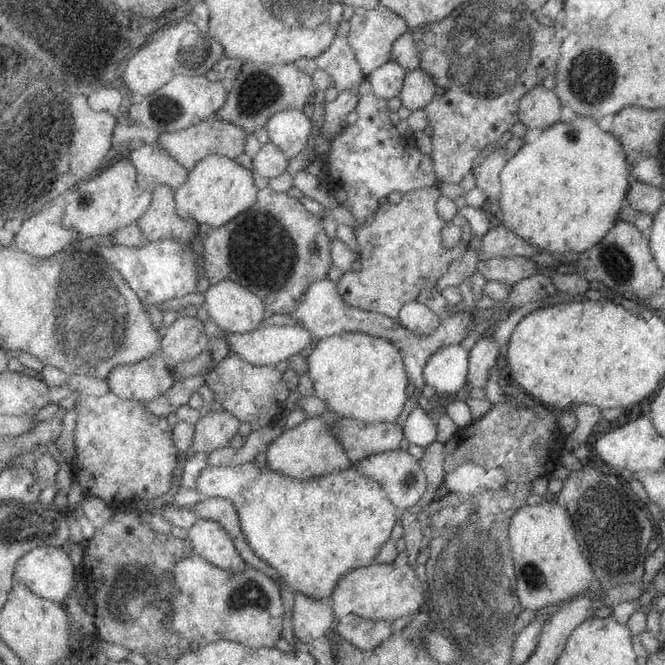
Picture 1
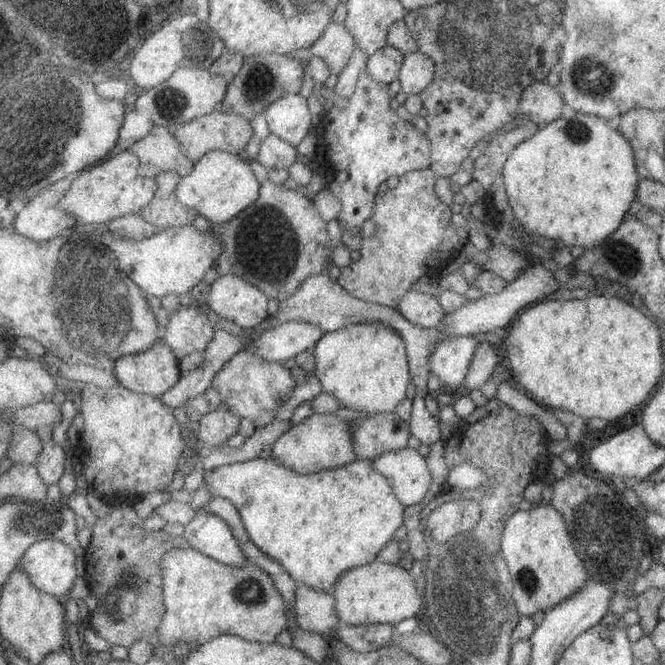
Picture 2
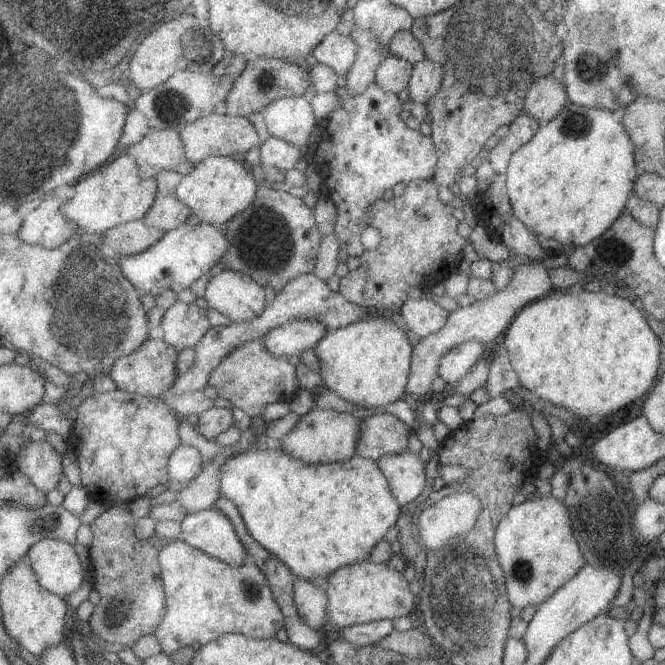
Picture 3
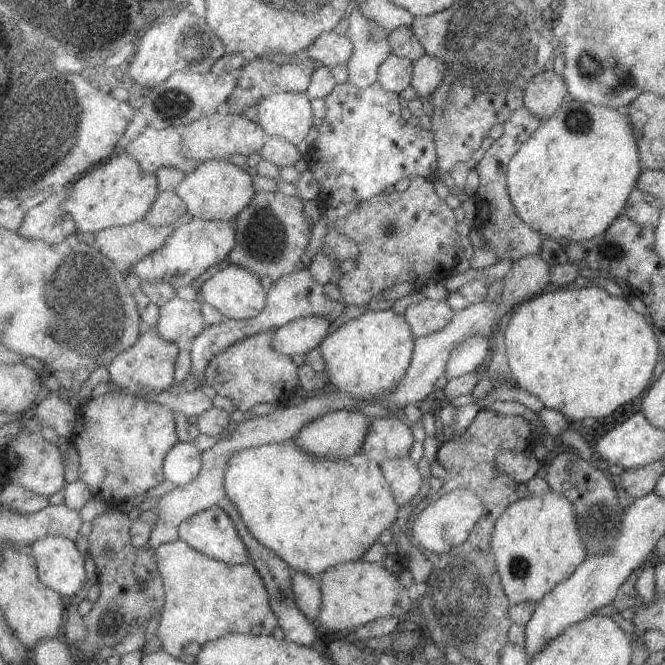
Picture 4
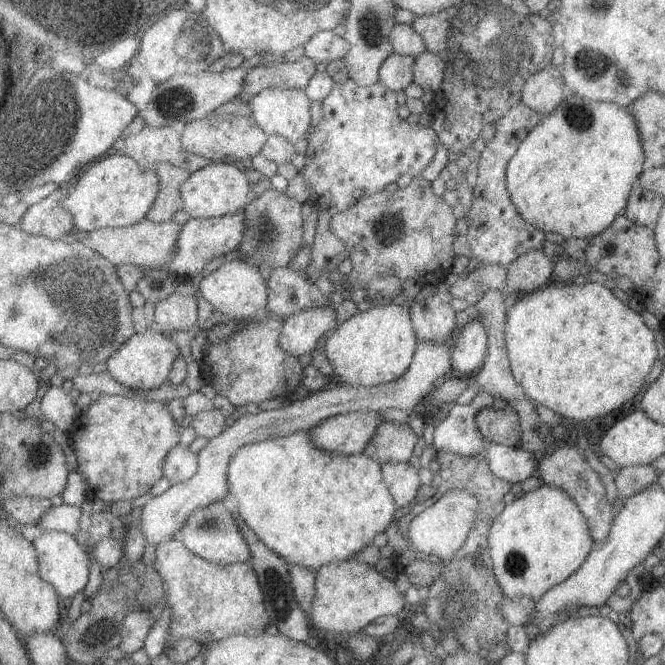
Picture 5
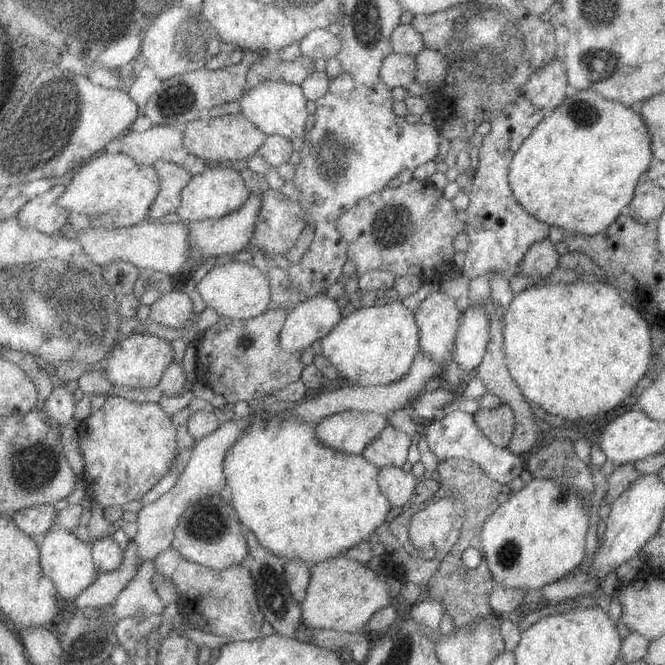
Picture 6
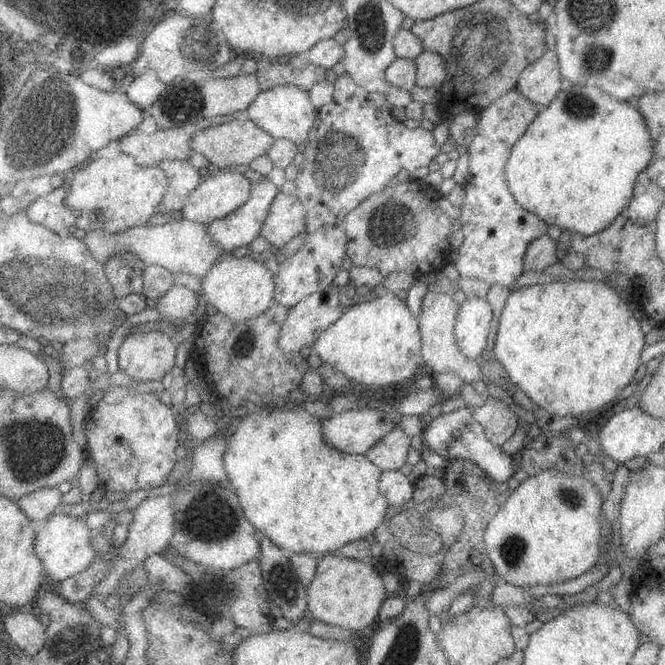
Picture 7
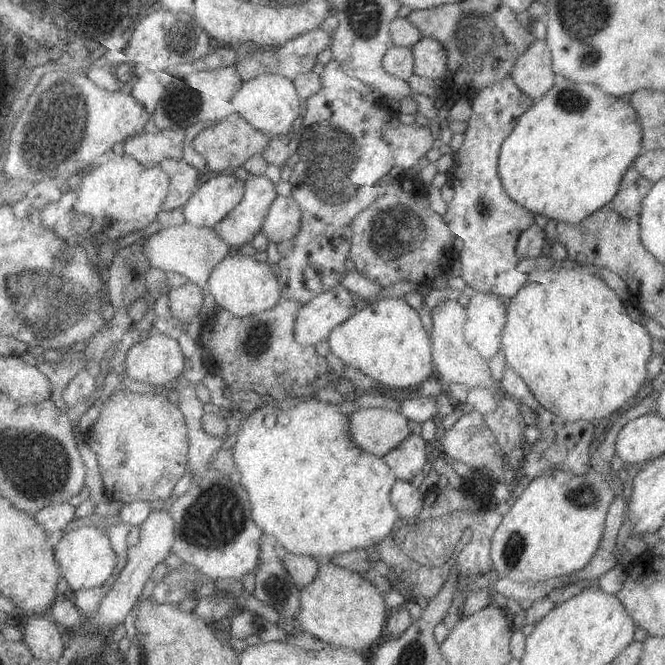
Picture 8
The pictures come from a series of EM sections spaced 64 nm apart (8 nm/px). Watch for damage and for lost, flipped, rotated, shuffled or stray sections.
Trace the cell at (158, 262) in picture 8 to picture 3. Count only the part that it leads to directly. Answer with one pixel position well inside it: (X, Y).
(127, 240)

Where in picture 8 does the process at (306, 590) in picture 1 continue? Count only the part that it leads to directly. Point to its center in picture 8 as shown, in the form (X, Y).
(313, 490)

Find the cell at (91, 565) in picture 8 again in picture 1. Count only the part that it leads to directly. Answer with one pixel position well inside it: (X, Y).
(49, 572)

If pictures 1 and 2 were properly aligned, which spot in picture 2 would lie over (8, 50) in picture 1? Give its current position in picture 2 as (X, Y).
(19, 43)

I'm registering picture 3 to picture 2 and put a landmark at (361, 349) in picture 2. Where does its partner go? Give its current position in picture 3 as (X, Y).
(362, 351)

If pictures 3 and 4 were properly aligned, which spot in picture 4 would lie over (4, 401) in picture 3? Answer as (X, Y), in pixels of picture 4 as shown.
(4, 401)

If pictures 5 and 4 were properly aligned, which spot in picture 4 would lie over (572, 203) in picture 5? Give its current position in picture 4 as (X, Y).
(572, 203)

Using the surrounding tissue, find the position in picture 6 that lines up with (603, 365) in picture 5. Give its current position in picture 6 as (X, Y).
(601, 365)

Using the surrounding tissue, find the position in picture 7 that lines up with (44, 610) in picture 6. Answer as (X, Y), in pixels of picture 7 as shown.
(32, 597)

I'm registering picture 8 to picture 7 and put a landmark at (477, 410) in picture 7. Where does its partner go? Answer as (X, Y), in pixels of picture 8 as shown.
(492, 415)

